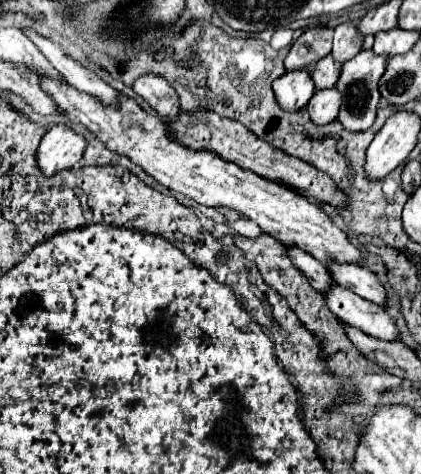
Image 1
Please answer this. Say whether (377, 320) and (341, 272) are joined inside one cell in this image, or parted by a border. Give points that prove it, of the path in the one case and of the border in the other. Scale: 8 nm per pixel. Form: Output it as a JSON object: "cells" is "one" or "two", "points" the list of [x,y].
{"cells":"two","points":[[332,281],[342,285],[343,288],[350,289],[356,295],[382,306]]}

